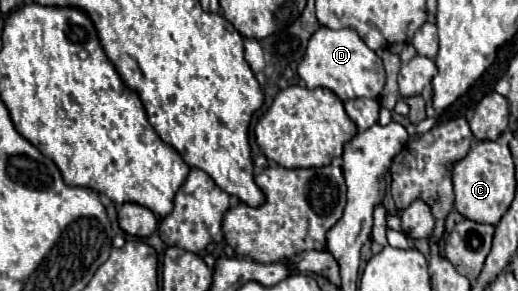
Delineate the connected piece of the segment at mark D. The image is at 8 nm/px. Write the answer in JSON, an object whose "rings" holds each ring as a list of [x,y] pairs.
{"rings":[[[321,27],[313,33],[309,39],[305,57],[297,69],[299,77],[305,81],[309,89],[325,87],[331,89],[341,101],[357,99],[357,97],[369,97],[379,99],[383,87],[385,87],[385,69],[381,59],[375,51],[371,51],[355,29],[345,27],[339,31],[333,31],[329,27]]]}

